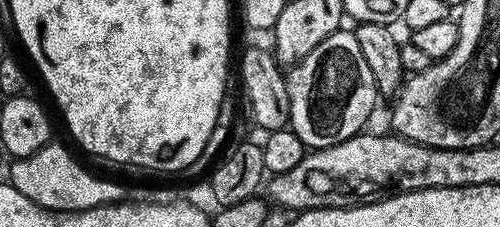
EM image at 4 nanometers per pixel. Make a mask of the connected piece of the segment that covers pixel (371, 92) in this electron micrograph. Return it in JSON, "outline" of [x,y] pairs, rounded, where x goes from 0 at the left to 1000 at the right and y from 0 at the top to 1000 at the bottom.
{"outline":[[[678,132],[648,167],[616,256],[572,317],[572,374],[580,436],[578,559],[620,661],[672,643],[718,595],[748,493],[748,454],[760,441],[744,308],[736,308],[736,269],[700,132]]]}

